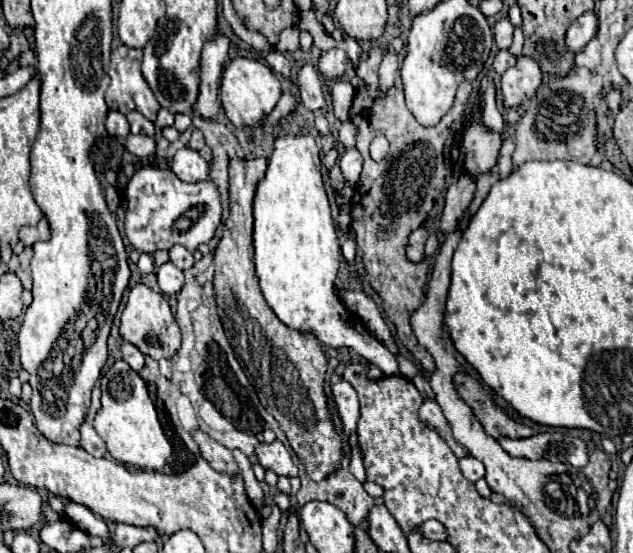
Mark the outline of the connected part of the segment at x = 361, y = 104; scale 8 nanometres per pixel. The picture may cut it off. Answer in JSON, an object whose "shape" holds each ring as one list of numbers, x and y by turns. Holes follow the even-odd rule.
{"shape":[[373,48,369,50,369,58,363,60,359,66,357,66,357,76,361,76,365,82,367,82,367,88,363,90,357,90,355,98,353,98,353,108,351,108,351,120,357,128,357,150,361,152,363,156,363,174,361,174,361,180,355,188,355,194,351,198,351,214,353,214,353,226,351,226,351,232,355,234,355,242,357,242,357,252,361,252,361,272,365,274,365,280,381,280,379,282,379,296,383,300,383,308,385,308,385,314,389,318,393,318,393,324,397,328,397,338,403,342,403,346,413,354,415,360,421,362,421,366,427,370,427,372,433,372,435,370,435,364,433,364,433,358,431,354,417,344,417,338,411,330,411,324,409,324,409,318,411,314,423,304,423,298,425,298,425,284,427,284,427,264,413,264,405,258,405,244,407,244,407,238,413,230,417,230,429,216,431,208,433,208,433,202,435,198,445,190,445,164,443,164,443,146,445,146,445,140,447,140,447,132,451,128,451,124,455,122,457,116,461,116,461,112,465,110,465,104,471,96,471,84,469,82,463,82,457,90,457,98,455,98,455,104,453,108,441,118,441,122,433,128,425,128,421,126,413,114,407,110,405,106,405,98,403,98,403,90,399,88,391,88,387,94,379,90,377,86,377,70,379,70,379,64,383,60,383,50,381,48],[375,136,385,136,391,144,391,152,387,158,383,158,381,162,375,162,371,156,369,156,369,144]]}

